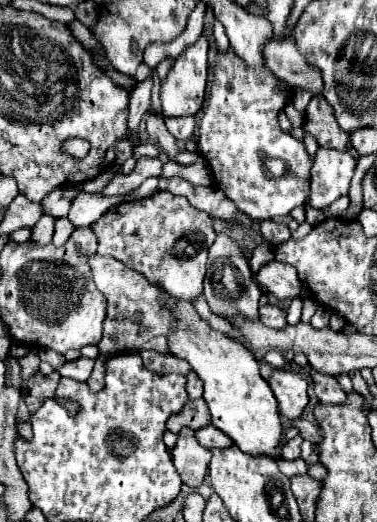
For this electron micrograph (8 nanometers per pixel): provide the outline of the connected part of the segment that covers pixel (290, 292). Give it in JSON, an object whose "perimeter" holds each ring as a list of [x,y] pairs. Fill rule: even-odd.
{"perimeter":[[[271,260],[261,266],[261,270],[257,274],[257,282],[261,286],[265,286],[279,300],[295,298],[295,296],[299,296],[299,290],[301,290],[301,280],[297,276],[297,270],[289,264],[277,262],[277,260]]]}

